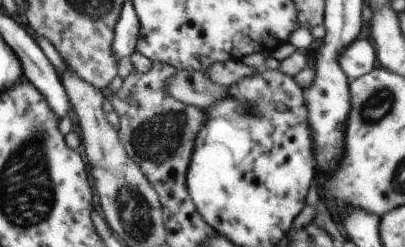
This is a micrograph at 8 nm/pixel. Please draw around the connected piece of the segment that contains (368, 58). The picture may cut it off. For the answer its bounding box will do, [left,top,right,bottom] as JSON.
[338,39,378,82]

